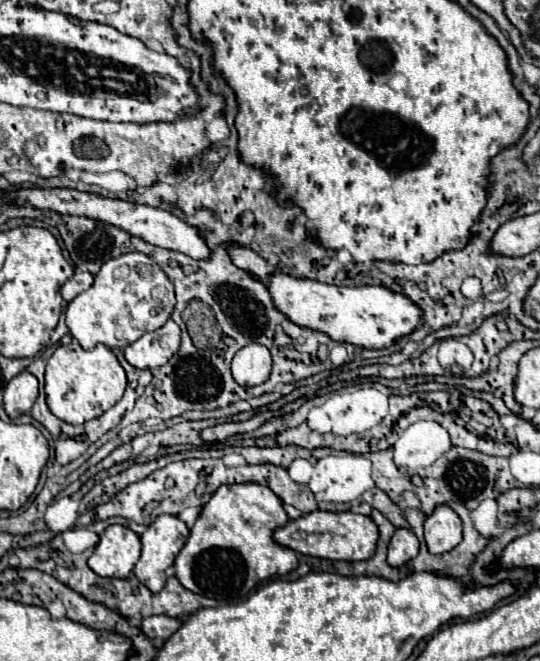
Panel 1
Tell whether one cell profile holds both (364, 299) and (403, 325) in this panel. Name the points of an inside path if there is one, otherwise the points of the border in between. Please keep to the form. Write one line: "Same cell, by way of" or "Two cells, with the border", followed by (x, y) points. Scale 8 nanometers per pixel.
Same cell, by way of (397, 321)

